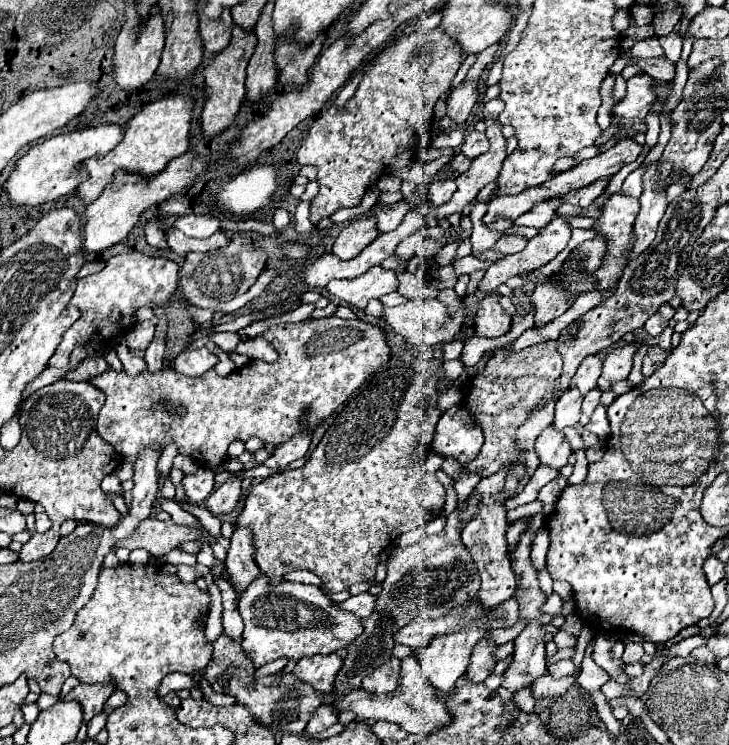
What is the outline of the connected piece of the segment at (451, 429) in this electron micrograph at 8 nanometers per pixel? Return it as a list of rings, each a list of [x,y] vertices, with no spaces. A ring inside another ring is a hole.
[[[462,403],[450,407],[446,413],[442,413],[436,435],[434,435],[434,451],[444,457],[456,457],[462,465],[472,461],[480,447],[482,447],[484,435],[480,427],[476,427],[464,409]]]

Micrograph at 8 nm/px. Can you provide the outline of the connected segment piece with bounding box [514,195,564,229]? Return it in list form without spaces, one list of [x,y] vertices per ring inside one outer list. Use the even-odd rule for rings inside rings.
[[[564,195],[554,197],[554,199],[548,199],[548,201],[542,201],[542,203],[538,203],[532,211],[520,215],[514,223],[516,223],[516,225],[530,225],[530,227],[542,229],[542,227],[556,215],[556,209],[564,203],[562,199],[564,199]]]

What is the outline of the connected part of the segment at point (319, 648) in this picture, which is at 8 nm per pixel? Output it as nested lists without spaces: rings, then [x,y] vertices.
[[[258,577],[240,595],[238,611],[242,619],[246,619],[242,649],[256,667],[262,667],[280,657],[298,661],[312,655],[330,655],[338,649],[348,647],[364,631],[362,619],[340,609],[318,587],[302,583],[286,581],[280,585],[266,585],[264,577]]]

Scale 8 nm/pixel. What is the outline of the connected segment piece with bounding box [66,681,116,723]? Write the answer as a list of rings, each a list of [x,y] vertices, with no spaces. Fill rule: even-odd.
[[[78,683],[68,695],[66,699],[76,699],[82,705],[84,711],[84,721],[90,723],[90,719],[100,713],[104,709],[104,703],[108,701],[108,697],[116,691],[116,683]]]

